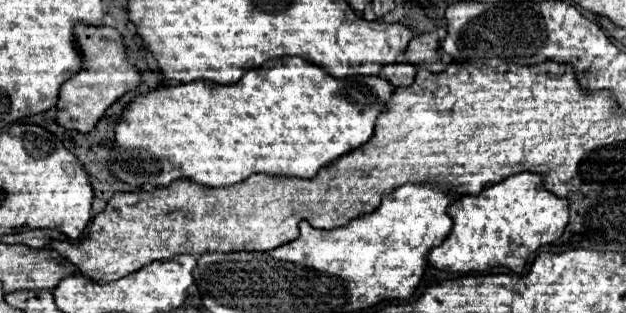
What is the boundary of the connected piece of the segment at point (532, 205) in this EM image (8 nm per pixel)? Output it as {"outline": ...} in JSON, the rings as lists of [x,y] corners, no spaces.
{"outline":[[[535,172],[513,174],[477,196],[461,196],[449,208],[453,230],[447,240],[429,252],[429,264],[449,272],[477,272],[495,266],[505,266],[511,272],[521,272],[529,254],[537,248],[555,242],[569,220],[569,200],[557,198],[543,186],[543,176]]]}

